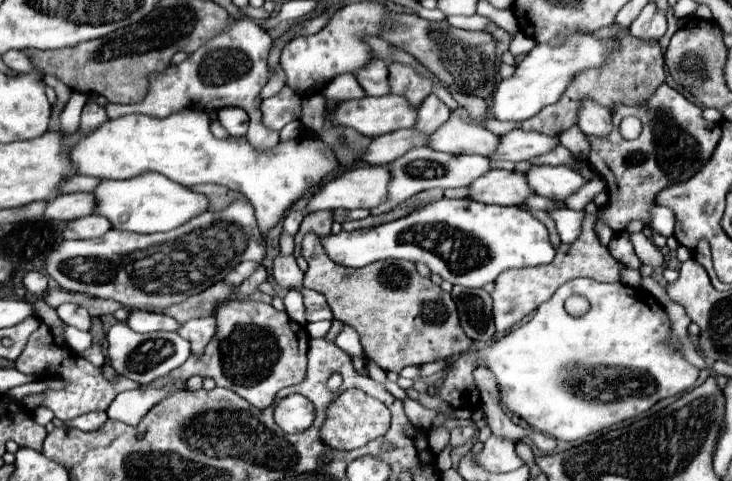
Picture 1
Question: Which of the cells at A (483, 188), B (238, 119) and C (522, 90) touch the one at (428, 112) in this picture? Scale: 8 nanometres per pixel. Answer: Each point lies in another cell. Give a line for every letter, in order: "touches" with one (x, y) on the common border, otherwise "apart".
A: apart
B: apart
C: apart

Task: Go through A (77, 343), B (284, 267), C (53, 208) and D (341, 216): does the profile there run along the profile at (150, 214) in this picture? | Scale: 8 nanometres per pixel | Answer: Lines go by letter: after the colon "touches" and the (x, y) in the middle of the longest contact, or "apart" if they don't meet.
A: apart
B: apart
C: touches (94, 202)
D: apart

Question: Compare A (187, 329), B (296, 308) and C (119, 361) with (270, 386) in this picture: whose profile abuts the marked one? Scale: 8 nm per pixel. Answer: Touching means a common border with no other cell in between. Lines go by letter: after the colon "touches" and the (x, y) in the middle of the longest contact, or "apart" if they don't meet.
A: touches (209, 340)
B: touches (292, 319)
C: touches (173, 370)

